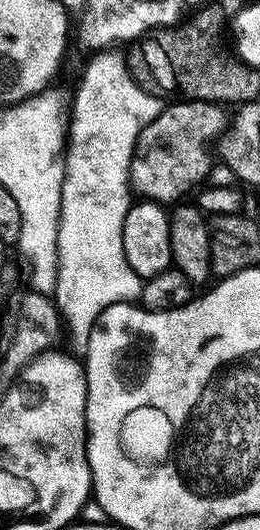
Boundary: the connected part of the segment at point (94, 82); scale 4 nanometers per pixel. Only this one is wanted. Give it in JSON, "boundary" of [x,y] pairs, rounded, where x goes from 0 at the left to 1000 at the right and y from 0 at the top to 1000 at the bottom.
{"boundary":[[[408,91],[354,104],[358,111],[327,125],[327,134],[312,140],[312,157],[296,162],[296,179],[281,185],[281,215],[273,208],[273,228],[258,238],[258,281],[242,291],[250,309],[250,338],[242,340],[242,362],[235,364],[235,413],[227,415],[227,513],[219,515],[219,543],[212,549],[212,575],[231,606],[250,608],[250,623],[265,628],[262,658],[285,670],[319,672],[335,664],[335,649],[350,642],[350,626],[362,611],[373,609],[373,598],[412,581],[427,581],[462,570],[523,572],[542,558],[546,525],[515,513],[504,498],[488,498],[488,483],[473,475],[473,415],[488,408],[504,387],[504,353],[496,349],[496,319],[512,300],[512,281],[565,234],[612,219],[627,206],[627,192],[600,185],[608,179],[585,168],[554,170],[535,157],[512,149],[512,140],[496,134],[496,125],[481,119],[481,109],[462,102],[462,92]]]}

